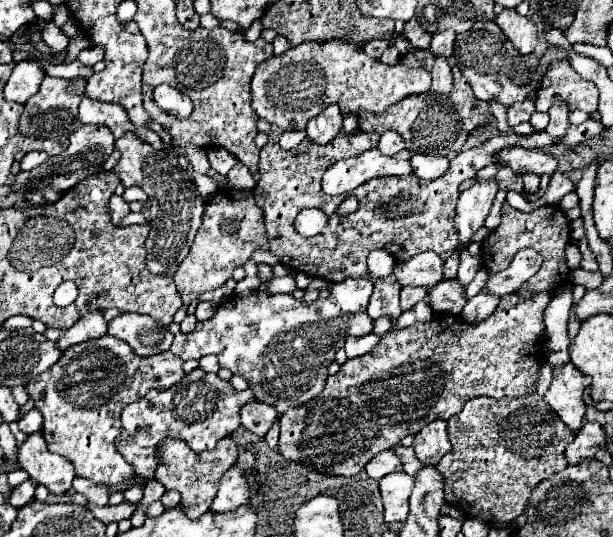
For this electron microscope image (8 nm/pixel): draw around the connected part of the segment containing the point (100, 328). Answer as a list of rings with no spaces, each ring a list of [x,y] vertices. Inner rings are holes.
[[[93,311],[89,315],[83,315],[73,327],[63,331],[61,339],[57,339],[57,349],[65,351],[71,345],[89,341],[89,339],[99,339],[107,333],[107,321],[103,319],[101,311]]]

